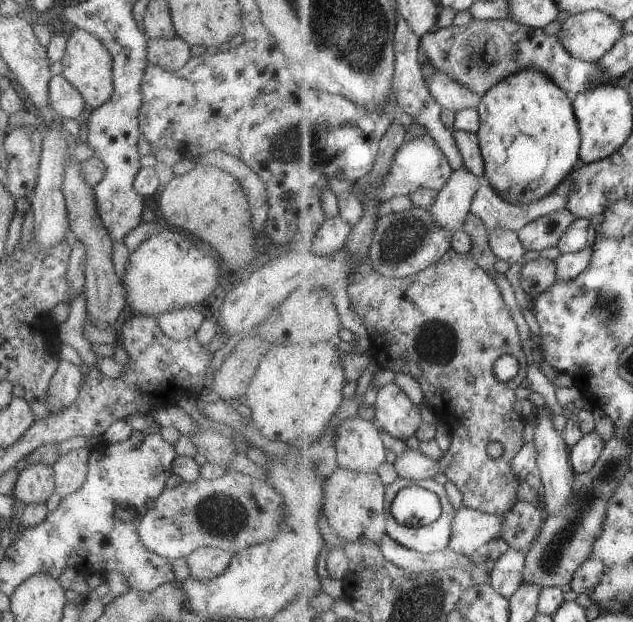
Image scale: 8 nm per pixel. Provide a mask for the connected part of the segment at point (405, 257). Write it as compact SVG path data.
M414 207L390 213L378 222L368 260L380 275L392 278L411 276L438 263L452 248L453 235L454 231L444 229L429 209Z

